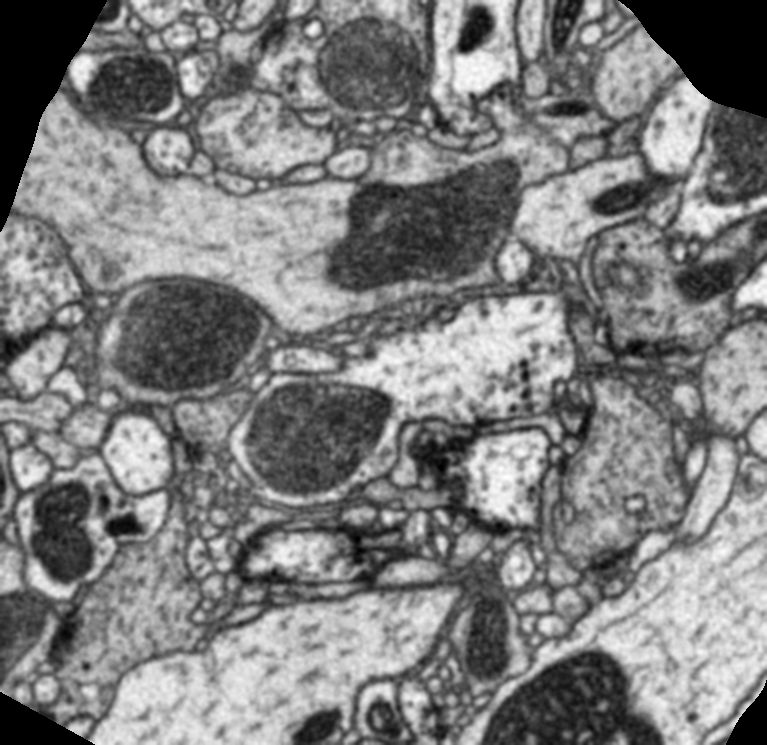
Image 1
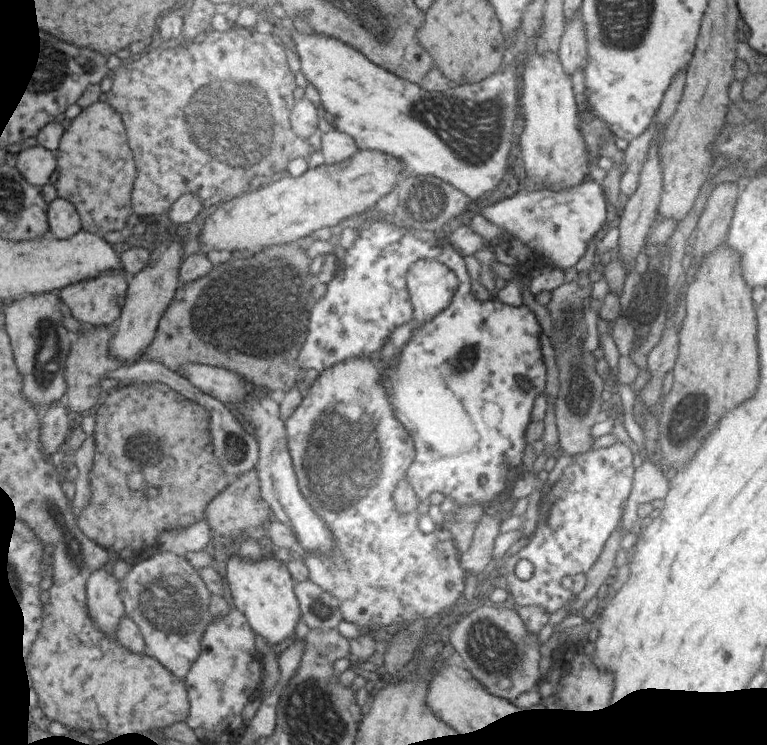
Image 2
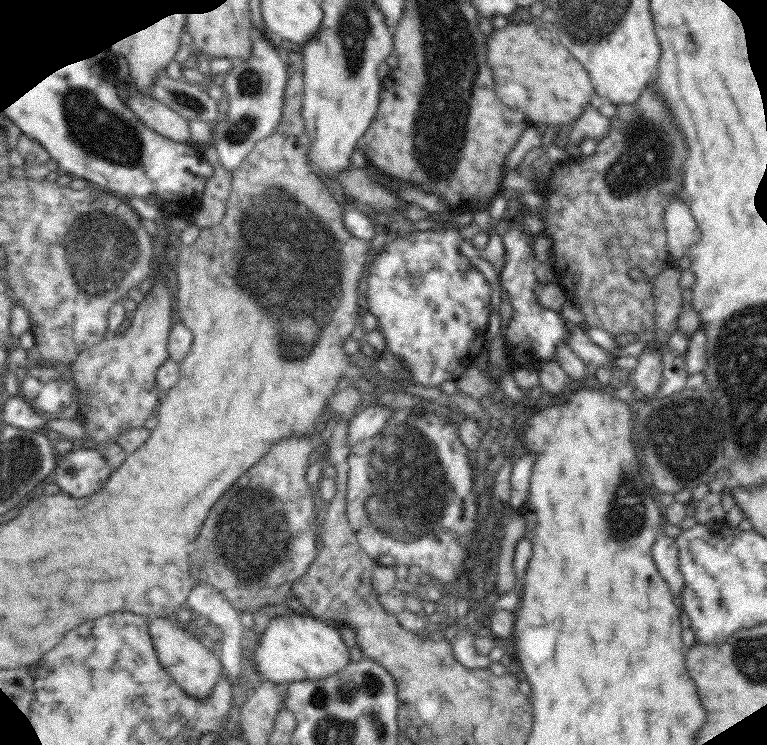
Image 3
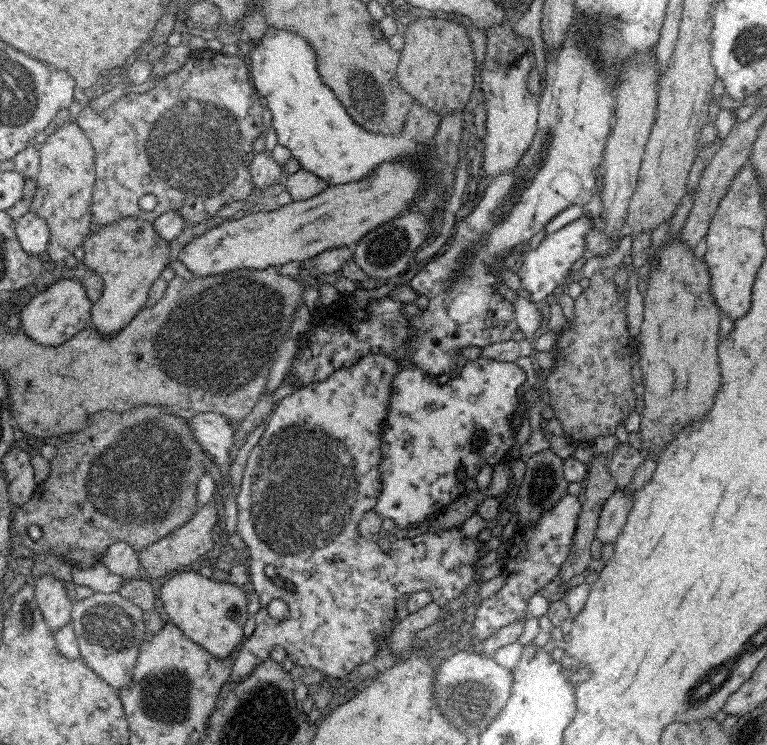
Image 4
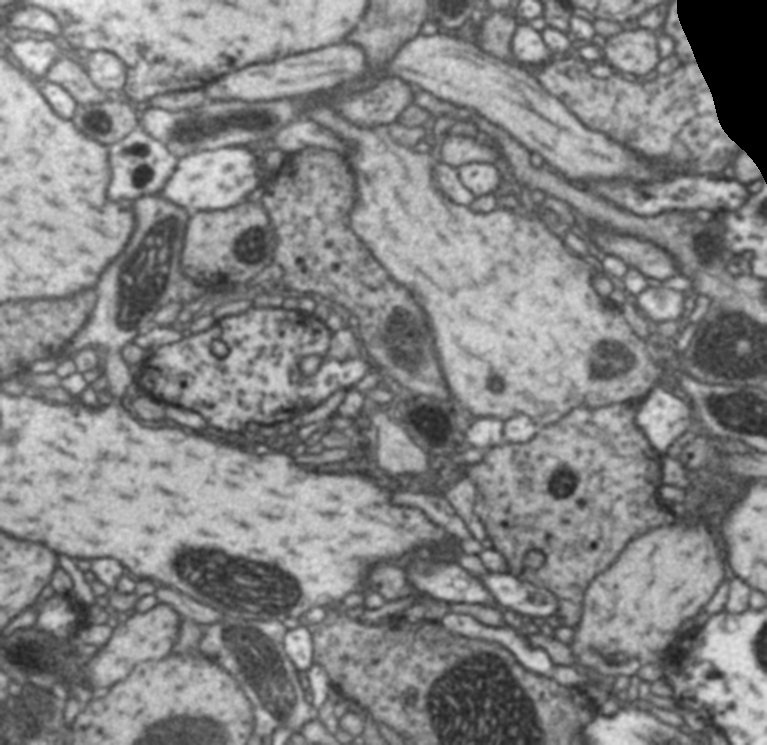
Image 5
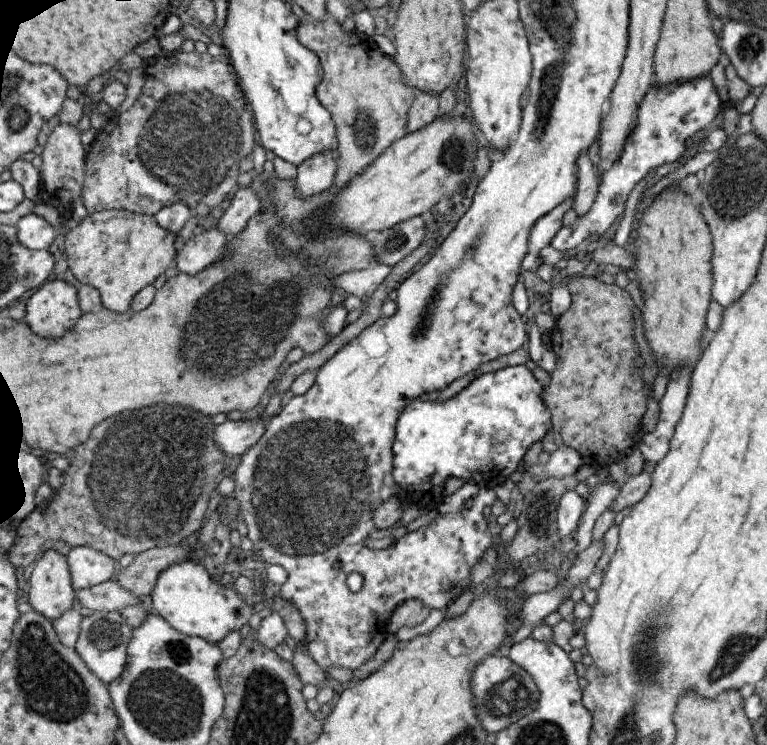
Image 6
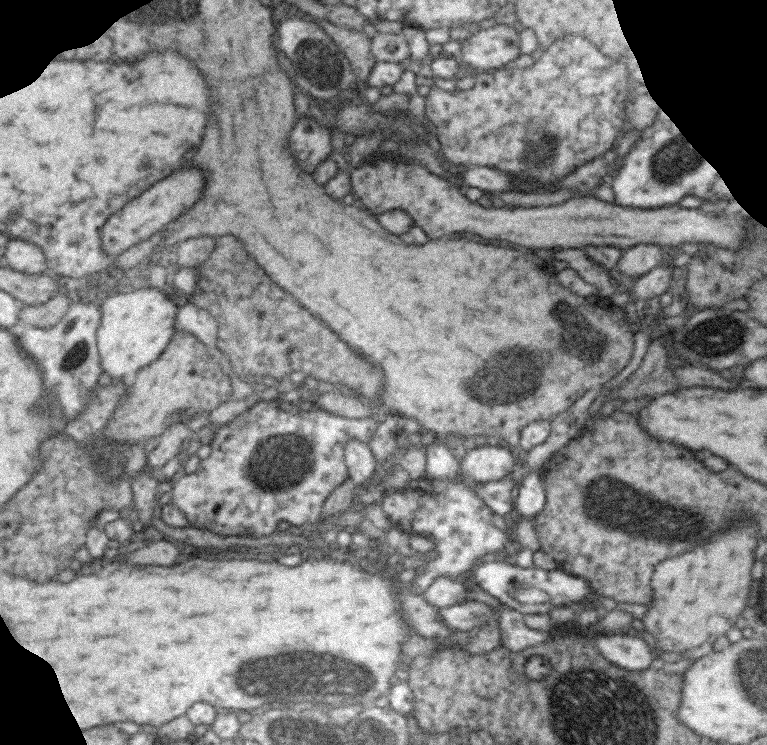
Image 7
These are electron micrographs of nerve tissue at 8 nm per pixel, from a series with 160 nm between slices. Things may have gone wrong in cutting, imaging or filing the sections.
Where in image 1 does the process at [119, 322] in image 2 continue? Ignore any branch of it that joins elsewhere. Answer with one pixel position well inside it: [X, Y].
[254, 134]

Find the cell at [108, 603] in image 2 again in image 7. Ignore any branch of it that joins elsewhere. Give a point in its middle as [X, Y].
[154, 210]

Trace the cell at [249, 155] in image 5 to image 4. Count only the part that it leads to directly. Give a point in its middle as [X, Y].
[212, 614]

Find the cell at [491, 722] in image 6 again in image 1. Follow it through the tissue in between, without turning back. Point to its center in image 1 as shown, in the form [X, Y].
[378, 717]

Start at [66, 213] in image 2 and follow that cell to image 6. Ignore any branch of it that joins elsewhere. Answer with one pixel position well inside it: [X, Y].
[34, 233]

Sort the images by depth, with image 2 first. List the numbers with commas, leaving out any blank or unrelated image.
2, 4, 6, 1, 3, 7, 5

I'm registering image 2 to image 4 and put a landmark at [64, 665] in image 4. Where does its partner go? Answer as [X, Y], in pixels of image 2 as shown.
[121, 636]

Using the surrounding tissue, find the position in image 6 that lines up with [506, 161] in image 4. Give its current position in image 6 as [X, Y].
[497, 166]

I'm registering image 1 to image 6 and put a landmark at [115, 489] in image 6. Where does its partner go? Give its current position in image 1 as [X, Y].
[122, 339]

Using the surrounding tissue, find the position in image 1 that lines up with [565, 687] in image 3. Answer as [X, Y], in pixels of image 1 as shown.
[226, 679]

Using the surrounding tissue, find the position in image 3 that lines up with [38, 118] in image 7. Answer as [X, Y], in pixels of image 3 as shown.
[85, 744]

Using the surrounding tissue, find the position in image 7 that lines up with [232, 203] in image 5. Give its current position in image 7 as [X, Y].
[188, 336]

